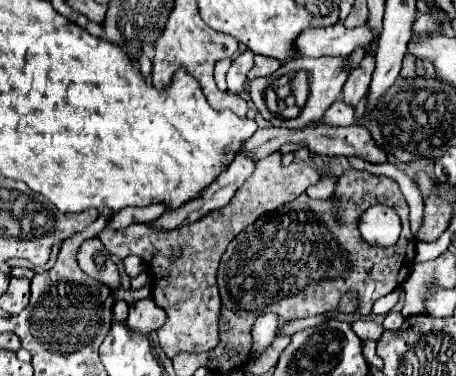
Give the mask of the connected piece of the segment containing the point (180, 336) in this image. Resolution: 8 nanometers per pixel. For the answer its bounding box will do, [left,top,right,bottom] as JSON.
[98,152,320,360]

